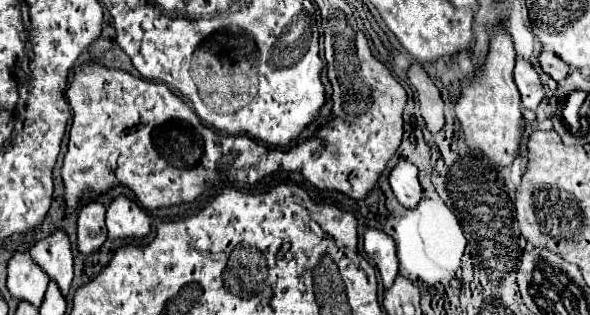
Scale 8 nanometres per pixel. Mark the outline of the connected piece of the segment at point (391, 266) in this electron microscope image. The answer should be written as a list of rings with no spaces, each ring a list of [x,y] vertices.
[[[366,230],[364,250],[380,270],[382,284],[388,290],[394,284],[394,278],[398,276],[398,258],[396,258],[394,240],[380,230]]]

